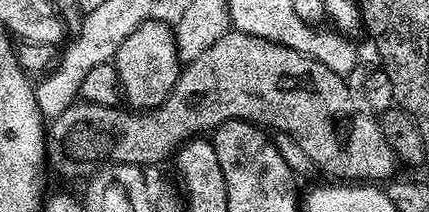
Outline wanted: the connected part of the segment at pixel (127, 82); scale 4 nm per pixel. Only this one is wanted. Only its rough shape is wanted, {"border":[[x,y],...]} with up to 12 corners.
{"border":[[157,18],[137,26],[114,63],[132,110],[161,108],[182,71]]}

